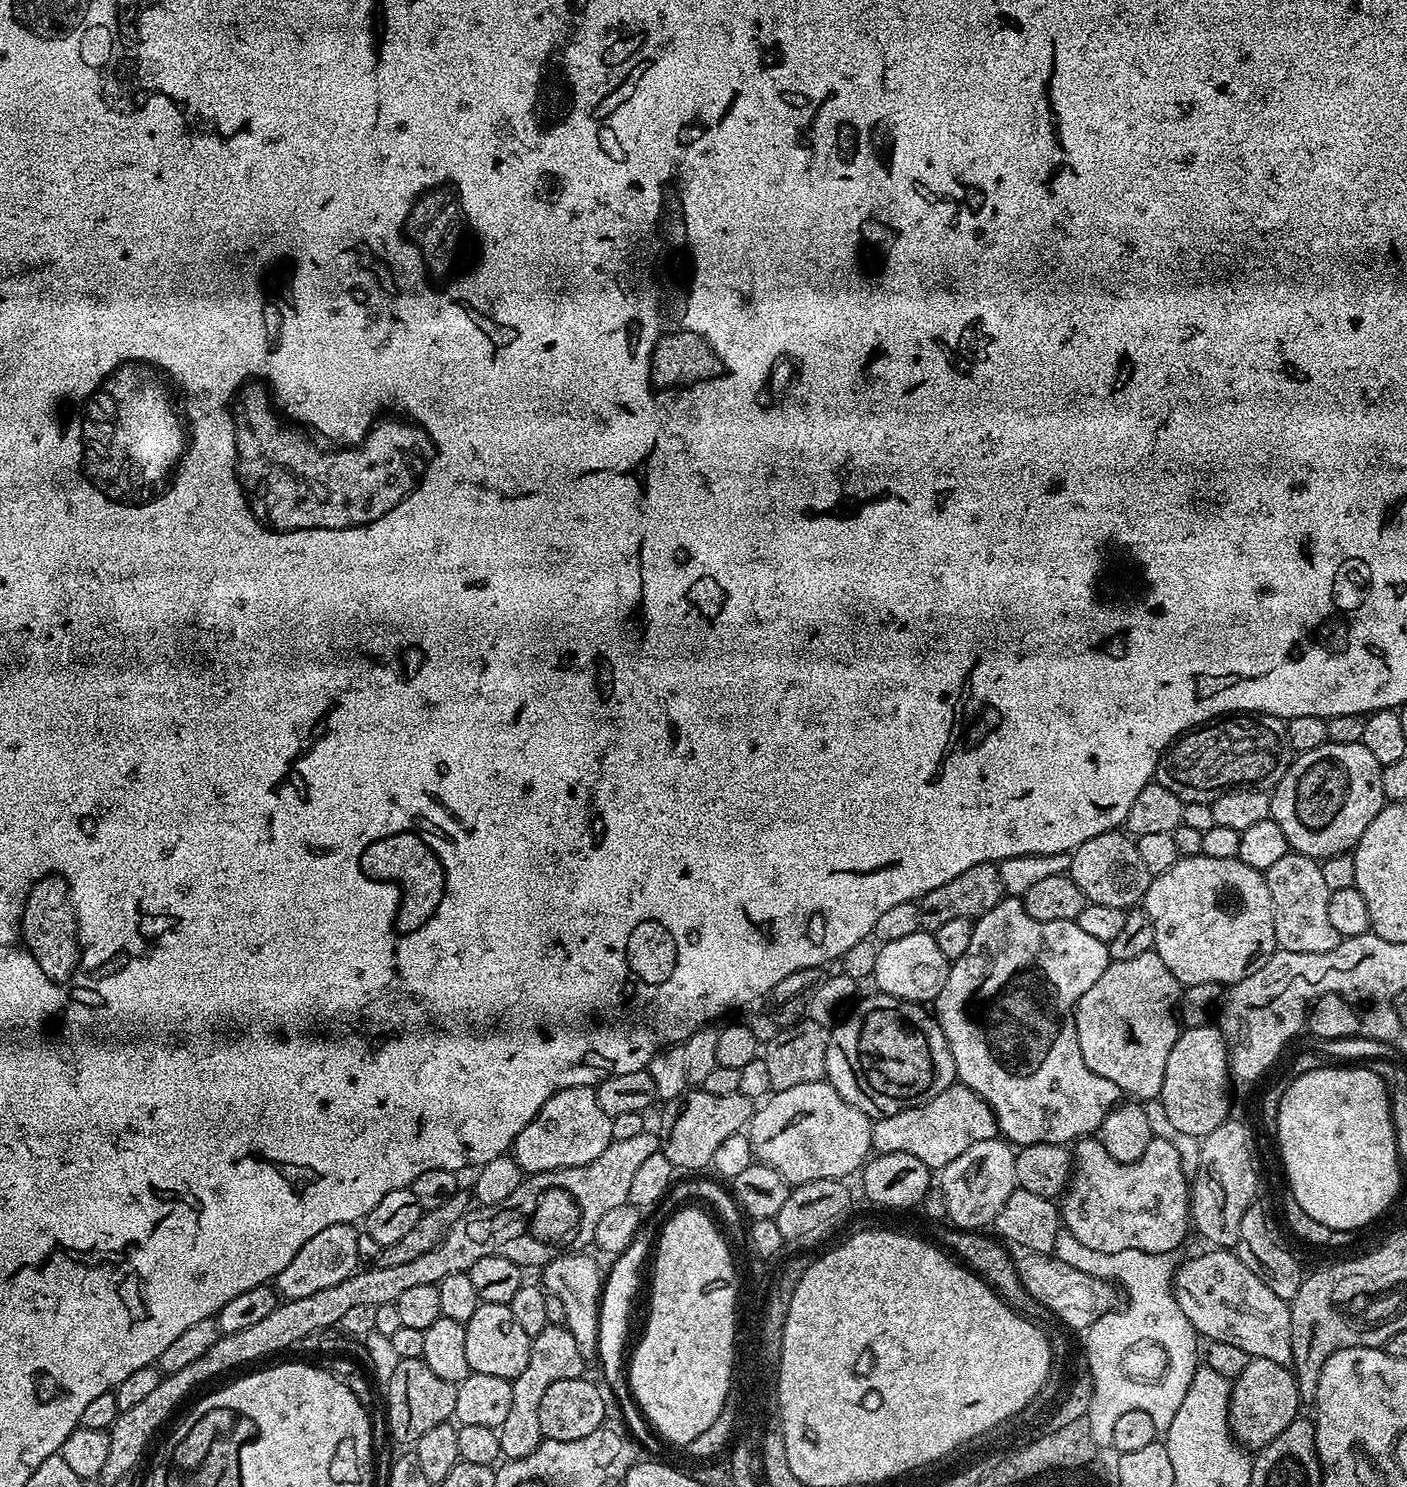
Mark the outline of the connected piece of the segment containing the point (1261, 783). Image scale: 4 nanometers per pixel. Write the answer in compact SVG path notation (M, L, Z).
M1229 714L1210 720L1180 733L1160 756L1154 777L1155 783L1166 786L1185 804L1202 802L1211 804L1230 790L1258 790L1263 792L1276 787L1277 782L1291 766L1294 753L1288 741L1288 725L1278 716L1259 714Z

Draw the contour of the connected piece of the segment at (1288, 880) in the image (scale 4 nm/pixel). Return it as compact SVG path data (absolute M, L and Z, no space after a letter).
M1290 850L1264 873L1274 910L1274 938L1281 952L1326 954L1341 942L1342 937L1330 922L1328 899L1332 891L1322 879L1320 865L1321 861Z

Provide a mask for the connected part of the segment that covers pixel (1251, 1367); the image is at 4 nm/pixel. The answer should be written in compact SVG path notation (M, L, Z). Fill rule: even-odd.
M1249 1359L1246 1370L1232 1384L1232 1397L1228 1407L1228 1425L1232 1430L1238 1430L1235 1439L1245 1449L1259 1450L1264 1448L1290 1422L1298 1419L1296 1412L1302 1407L1300 1391L1291 1367L1270 1362L1269 1360Z

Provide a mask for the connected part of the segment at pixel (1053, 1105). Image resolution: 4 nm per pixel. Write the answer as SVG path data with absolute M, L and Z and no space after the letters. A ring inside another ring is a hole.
M1005 895L1004 899L990 910L986 910L986 914L978 917L974 922L974 934L970 937L970 946L966 949L966 954L962 954L962 958L951 961L946 986L942 986L934 1001L934 1015L940 1023L942 1034L946 1034L950 1054L954 1054L957 1081L974 1090L974 1094L981 1096L992 1107L999 1135L1009 1144L1020 1148L1035 1144L1071 1145L1075 1141L1099 1133L1106 1114L1110 1114L1110 1110L1121 1103L1120 1088L1114 1086L1110 1078L1102 1078L1102 1074L1094 1074L1094 1070L1086 1066L1076 1033L1076 1003L1082 998L1082 994L1086 994L1086 990L1090 990L1090 986L1094 986L1094 982L1098 982L1098 978L1102 978L1109 963L1108 945L1098 942L1098 938L1093 938L1091 934L1084 933L1082 926L1078 926L1074 920L1038 922L1038 918L1030 918L1030 914L1026 914L1023 899L1009 895Z

